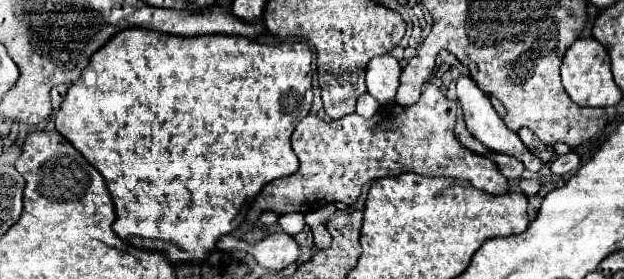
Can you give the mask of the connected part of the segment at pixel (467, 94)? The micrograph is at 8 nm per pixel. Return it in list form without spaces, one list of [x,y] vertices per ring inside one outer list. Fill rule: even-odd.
[[[459,77],[457,79],[457,101],[459,101],[459,105],[461,105],[461,109],[463,109],[463,117],[465,117],[465,123],[467,123],[467,129],[469,129],[469,133],[475,137],[475,139],[479,139],[487,149],[491,149],[491,151],[495,151],[495,153],[503,153],[503,155],[511,155],[511,157],[515,157],[515,159],[519,159],[523,165],[525,165],[525,169],[529,169],[529,171],[533,171],[533,173],[537,173],[545,163],[543,161],[539,161],[525,145],[523,145],[523,141],[519,139],[519,135],[517,133],[513,133],[513,131],[509,131],[507,127],[505,127],[505,123],[503,123],[503,119],[495,113],[495,109],[491,107],[491,103],[489,103],[489,99],[487,99],[487,95],[475,85],[475,81],[469,77]]]

